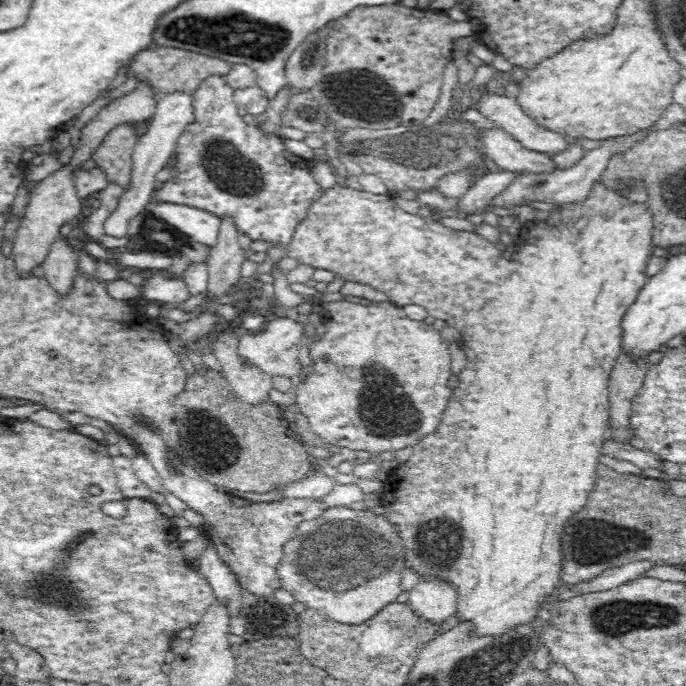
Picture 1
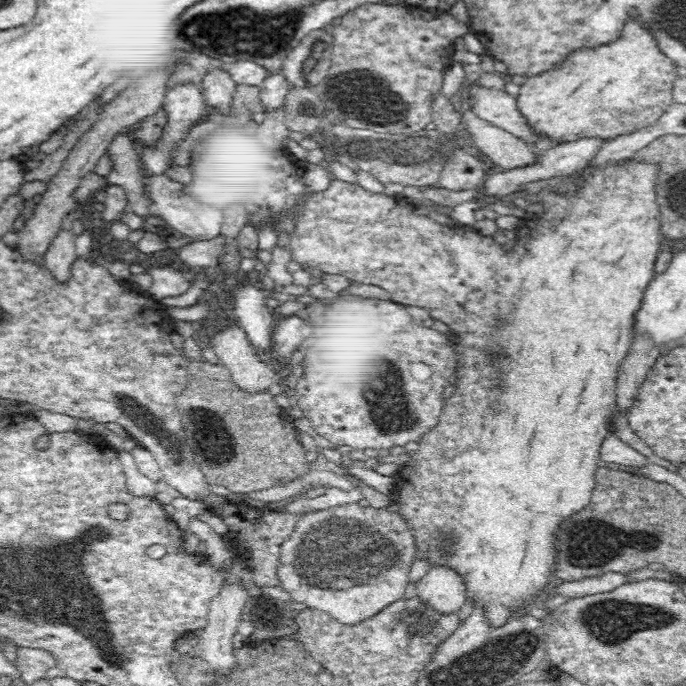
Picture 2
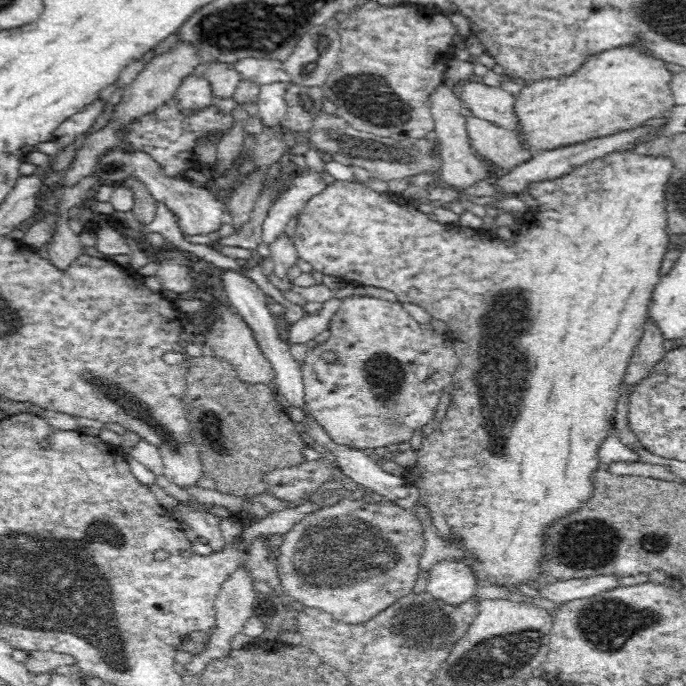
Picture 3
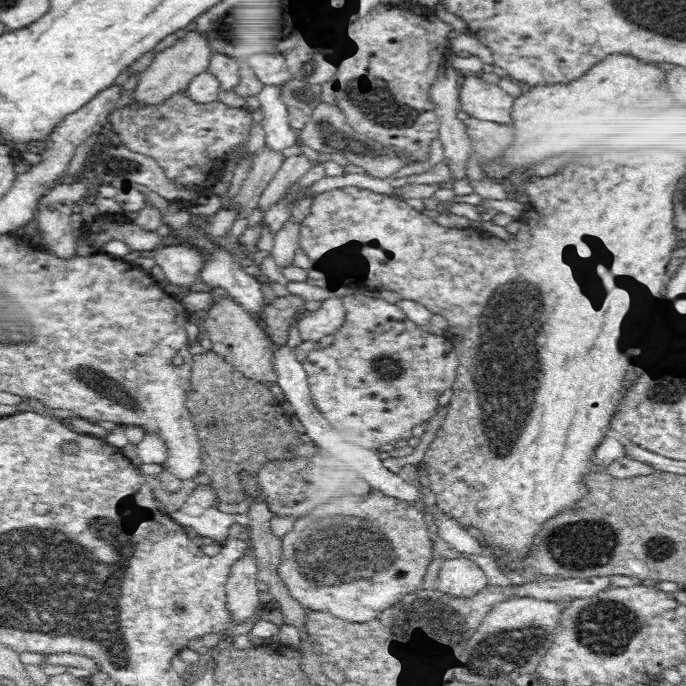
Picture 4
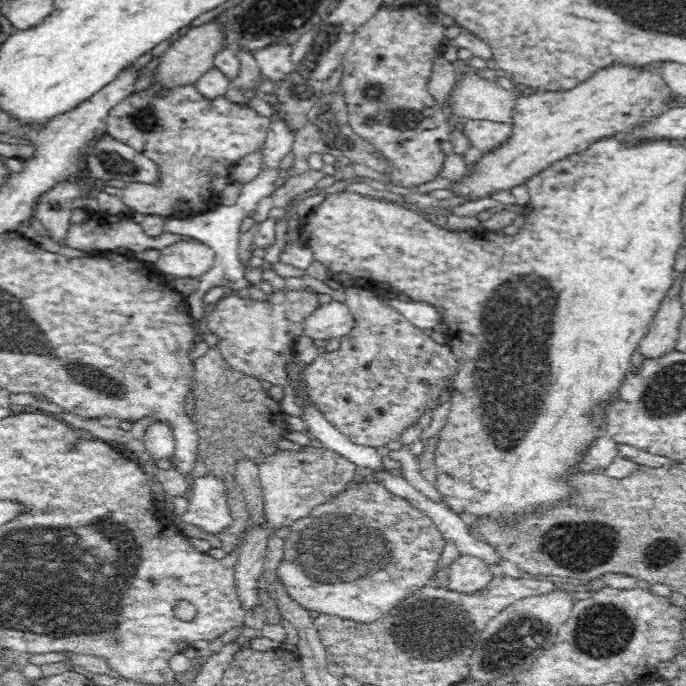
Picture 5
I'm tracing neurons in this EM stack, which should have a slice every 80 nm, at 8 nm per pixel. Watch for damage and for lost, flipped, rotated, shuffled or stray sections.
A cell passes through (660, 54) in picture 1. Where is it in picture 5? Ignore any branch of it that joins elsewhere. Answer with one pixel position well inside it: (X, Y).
(551, 124)

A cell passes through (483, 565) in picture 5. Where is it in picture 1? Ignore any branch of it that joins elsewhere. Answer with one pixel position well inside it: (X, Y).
(432, 601)

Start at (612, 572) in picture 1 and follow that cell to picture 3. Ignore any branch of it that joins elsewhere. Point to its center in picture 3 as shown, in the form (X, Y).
(563, 591)

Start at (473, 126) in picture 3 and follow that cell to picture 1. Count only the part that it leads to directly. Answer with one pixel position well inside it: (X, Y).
(513, 158)

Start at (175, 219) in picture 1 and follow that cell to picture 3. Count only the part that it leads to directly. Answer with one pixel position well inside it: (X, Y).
(197, 214)

